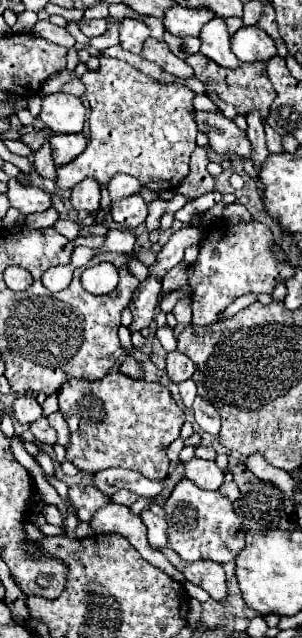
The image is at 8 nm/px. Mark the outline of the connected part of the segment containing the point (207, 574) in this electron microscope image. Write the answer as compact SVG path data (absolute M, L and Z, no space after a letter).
M164 548L160 552L166 554L166 558L186 576L186 580L202 586L214 600L224 600L228 596L226 574L218 562L198 560L198 564L186 564L172 548Z

